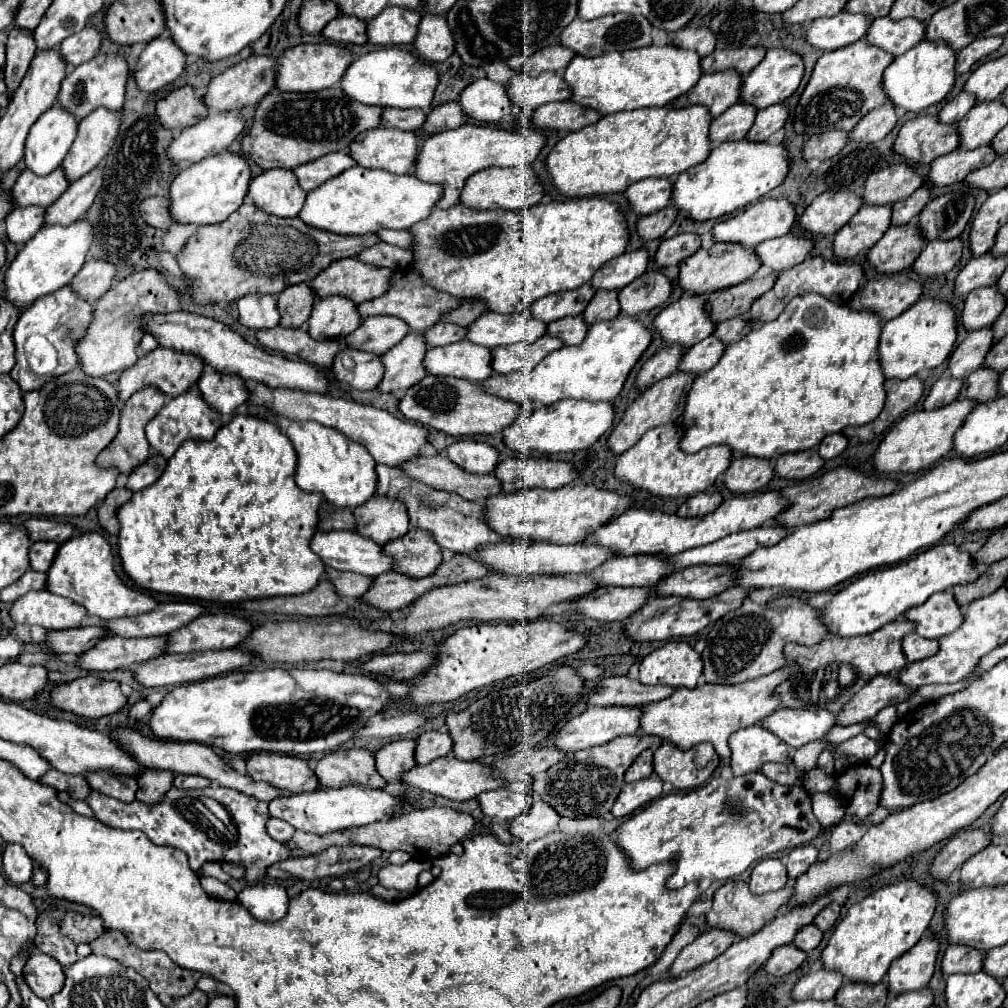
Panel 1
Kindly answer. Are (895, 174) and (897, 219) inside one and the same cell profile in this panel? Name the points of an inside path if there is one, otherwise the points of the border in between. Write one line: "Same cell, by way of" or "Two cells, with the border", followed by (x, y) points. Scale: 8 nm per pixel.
Two cells, with the border (891, 206), (894, 203), (905, 201), (923, 185)

